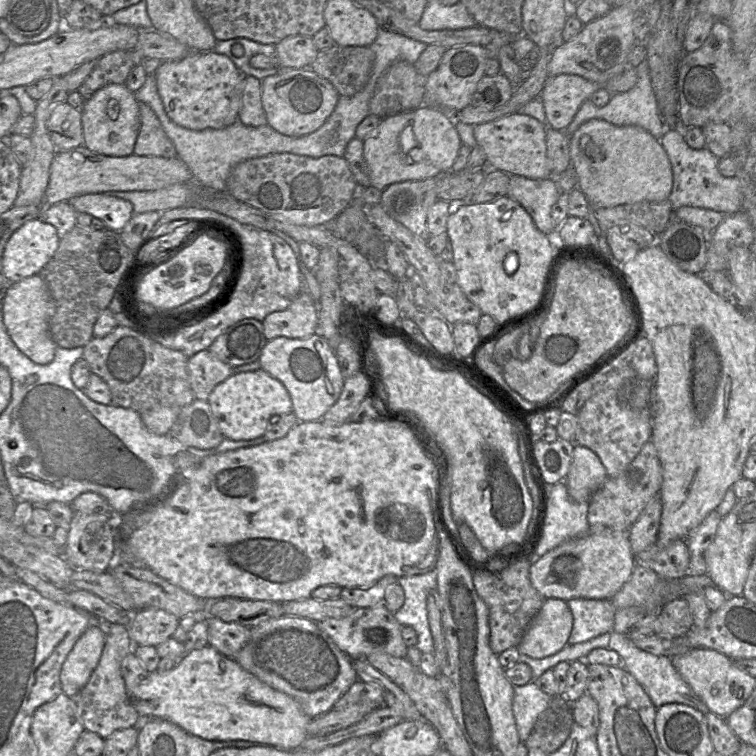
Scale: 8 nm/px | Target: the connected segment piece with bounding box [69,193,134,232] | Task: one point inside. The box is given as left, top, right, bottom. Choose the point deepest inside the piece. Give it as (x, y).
(114, 212)

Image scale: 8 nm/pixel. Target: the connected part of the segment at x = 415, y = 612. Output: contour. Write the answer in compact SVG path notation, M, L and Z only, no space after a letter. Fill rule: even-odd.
M437 571L403 576L397 582L404 590L405 600L394 617L402 626L411 626L417 634L415 646L408 647L406 659L414 666L419 666L422 653L432 653L433 637L427 616L427 595L431 589L437 589Z

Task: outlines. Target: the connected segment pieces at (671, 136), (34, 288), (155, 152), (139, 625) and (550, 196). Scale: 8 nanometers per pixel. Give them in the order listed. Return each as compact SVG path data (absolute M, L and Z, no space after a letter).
M666 129L659 140L671 164L673 183L668 197L673 210L682 206L710 209L724 215L742 210L742 193L737 177L724 177L718 170L719 158L709 149L692 149L685 142L683 130Z
M38 274L9 284L6 296L2 301L4 325L17 348L39 365L51 363L58 347L52 340L49 331L49 321L53 312L53 299L47 284Z
M139 102L140 128L134 145L133 154L138 156L157 156L173 158L177 152L164 132L153 110Z
M145 608L131 614L125 624L134 646L158 646L171 638L180 619L160 608Z
M510 175L507 196L529 213L533 223L543 234L554 235L558 229L551 218L551 210L560 193L555 177L530 179Z

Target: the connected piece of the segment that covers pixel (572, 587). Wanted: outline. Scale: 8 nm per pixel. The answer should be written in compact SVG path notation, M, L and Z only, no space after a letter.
M590 529L590 533L568 539L546 554L534 557L530 580L546 599L611 599L629 580L635 564L628 531Z

